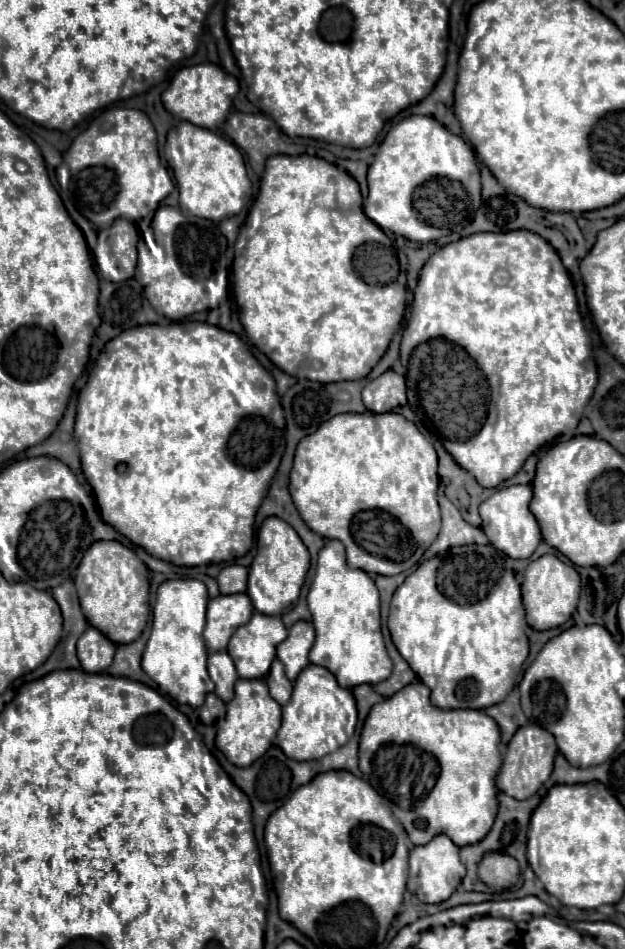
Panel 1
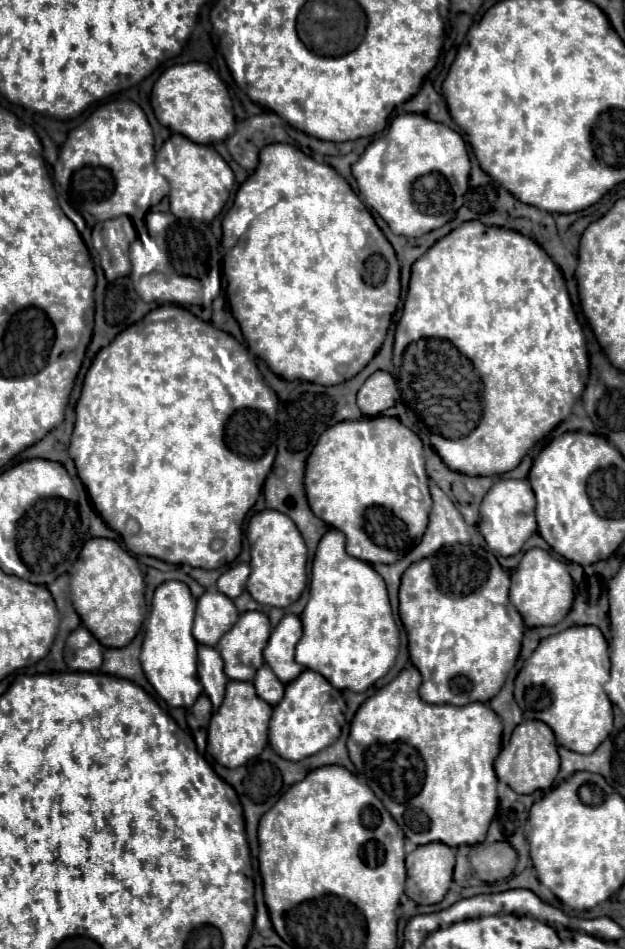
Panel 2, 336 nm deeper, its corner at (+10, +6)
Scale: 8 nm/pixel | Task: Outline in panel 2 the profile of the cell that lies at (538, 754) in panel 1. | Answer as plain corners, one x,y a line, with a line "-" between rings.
528,720
514,728
510,744
502,748
496,762
496,776
500,782
508,784
518,794
532,794
534,790
544,790
554,784
554,778
560,768
558,750
554,744
554,732
540,720

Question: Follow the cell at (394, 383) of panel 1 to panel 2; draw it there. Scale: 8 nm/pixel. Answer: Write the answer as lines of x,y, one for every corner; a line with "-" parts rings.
378,370
358,390
358,406
364,416
376,416
394,406
398,396
400,392
394,378
388,372

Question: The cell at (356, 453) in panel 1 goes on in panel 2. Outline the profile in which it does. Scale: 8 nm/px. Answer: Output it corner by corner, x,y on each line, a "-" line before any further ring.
364,416
360,420
338,422
324,430
308,456
304,488
312,512
326,524
342,530
346,534
348,554
368,564
394,564
402,560
420,542
428,526
432,498
424,470
424,446
422,440
398,418

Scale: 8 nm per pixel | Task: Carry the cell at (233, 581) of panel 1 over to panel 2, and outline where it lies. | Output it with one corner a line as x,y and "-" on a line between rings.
236,564
232,566
228,572
224,572
218,578
218,592
228,594
228,598
236,598
242,594
246,580
250,574
250,566
248,564

